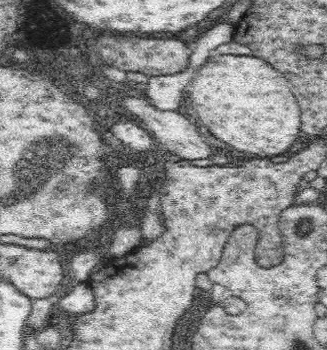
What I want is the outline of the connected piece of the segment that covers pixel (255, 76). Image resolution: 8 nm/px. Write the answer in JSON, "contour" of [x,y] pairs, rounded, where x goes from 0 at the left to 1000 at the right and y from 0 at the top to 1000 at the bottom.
{"contour":[[[648,157],[596,203],[584,237],[566,249],[563,294],[584,300],[609,351],[633,363],[633,374],[700,414],[731,437],[768,443],[859,443],[872,426],[896,414],[914,380],[914,300],[902,277],[884,266],[872,220],[859,220],[829,186],[777,160],[749,157]]]}

